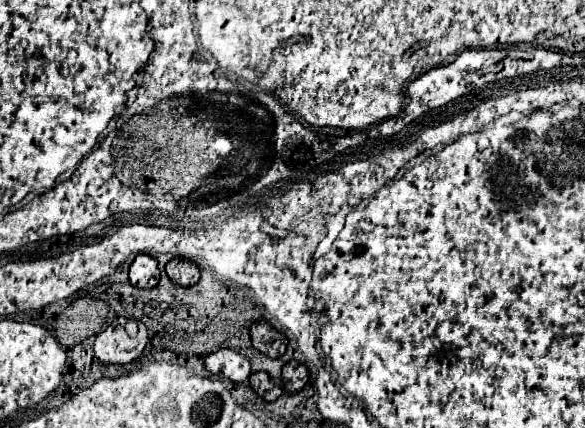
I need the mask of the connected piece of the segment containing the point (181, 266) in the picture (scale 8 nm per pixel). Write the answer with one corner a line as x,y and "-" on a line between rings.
171,259
165,265
165,271
169,279
181,287
189,287
199,281
199,267
187,259

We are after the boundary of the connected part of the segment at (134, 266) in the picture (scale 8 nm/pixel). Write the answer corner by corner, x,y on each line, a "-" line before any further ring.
137,255
129,267
131,285
139,289
151,289
159,283
159,267
157,259
151,255

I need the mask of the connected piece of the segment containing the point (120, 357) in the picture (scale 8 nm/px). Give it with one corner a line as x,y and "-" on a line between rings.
117,317
103,333
97,335
95,355
101,363
131,363
143,353
149,341
147,327
139,323
137,337
129,337
125,331
125,323
127,317

